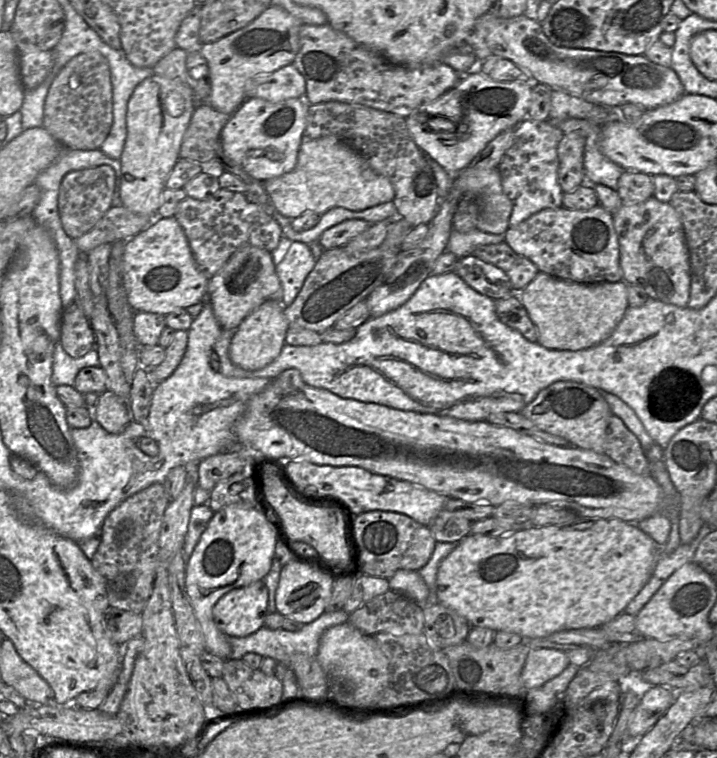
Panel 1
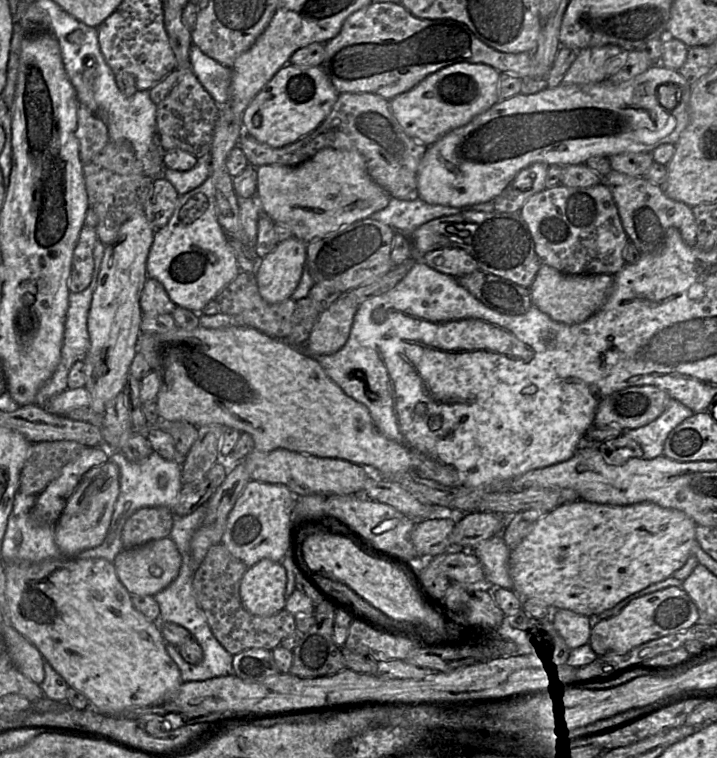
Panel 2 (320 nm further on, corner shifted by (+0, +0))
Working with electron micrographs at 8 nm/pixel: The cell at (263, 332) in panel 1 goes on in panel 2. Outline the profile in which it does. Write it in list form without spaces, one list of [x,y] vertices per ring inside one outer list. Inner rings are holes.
[[[292,236],[277,244],[256,271],[258,290],[267,303],[291,298],[307,261],[307,243]]]

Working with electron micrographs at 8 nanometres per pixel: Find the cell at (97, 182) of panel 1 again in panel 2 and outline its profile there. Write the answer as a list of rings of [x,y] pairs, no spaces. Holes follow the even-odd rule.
[[[81,103],[77,114],[77,138],[83,165],[89,163],[109,141],[105,122]]]

